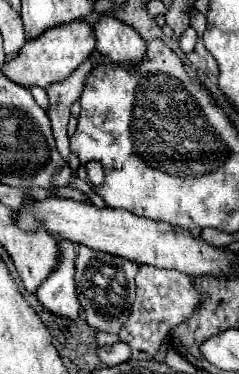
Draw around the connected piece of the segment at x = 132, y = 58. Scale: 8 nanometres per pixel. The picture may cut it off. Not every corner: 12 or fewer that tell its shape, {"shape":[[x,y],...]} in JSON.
{"shape":[[114,16],[94,26],[98,50],[116,64],[140,64],[146,42]]}

